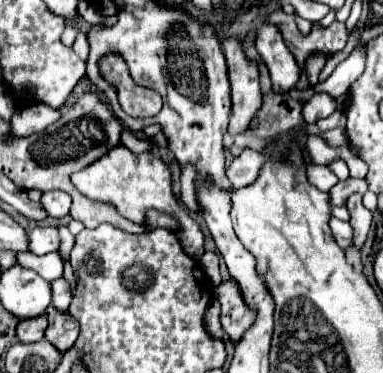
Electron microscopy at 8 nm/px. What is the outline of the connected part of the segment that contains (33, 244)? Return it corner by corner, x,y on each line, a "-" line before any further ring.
34,227
28,233
28,251
34,255
46,255
50,251
58,251
60,239
56,227

